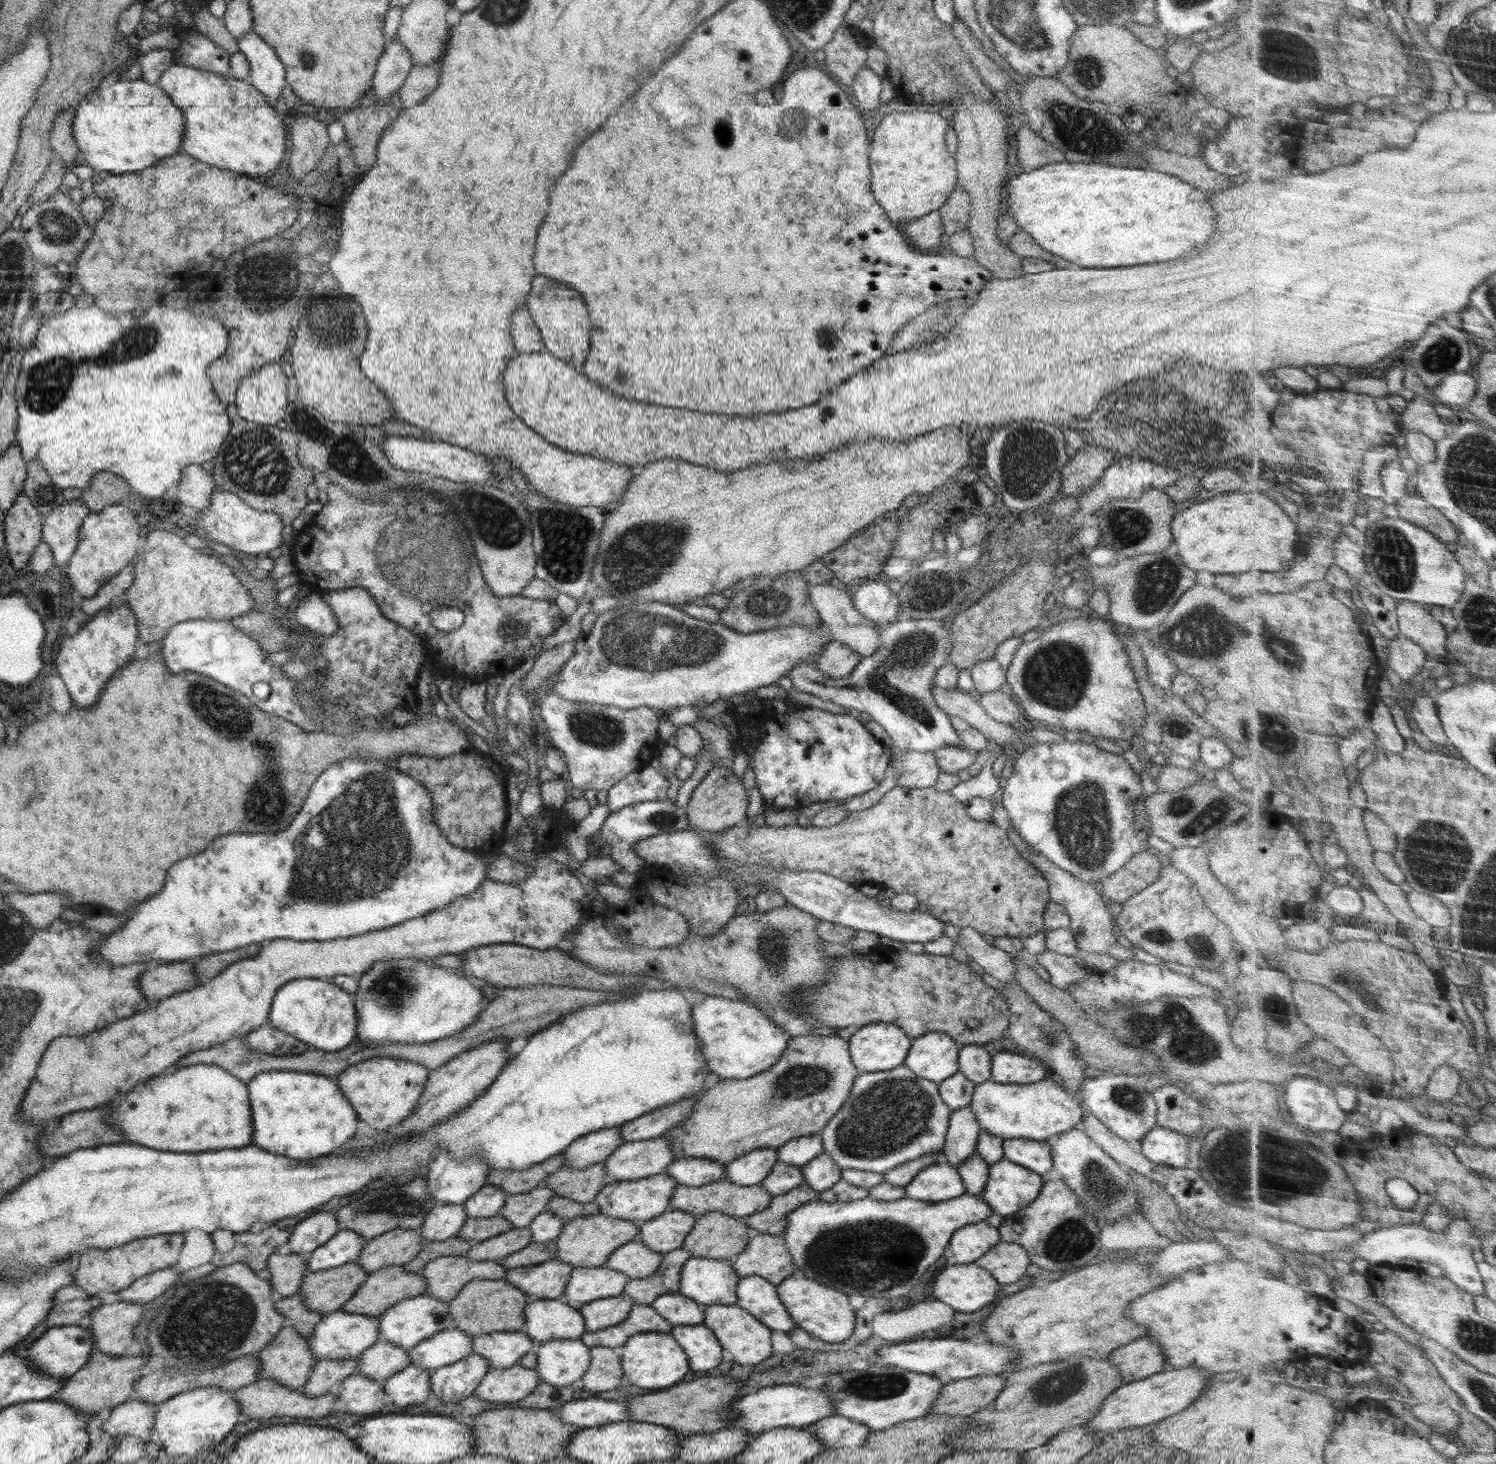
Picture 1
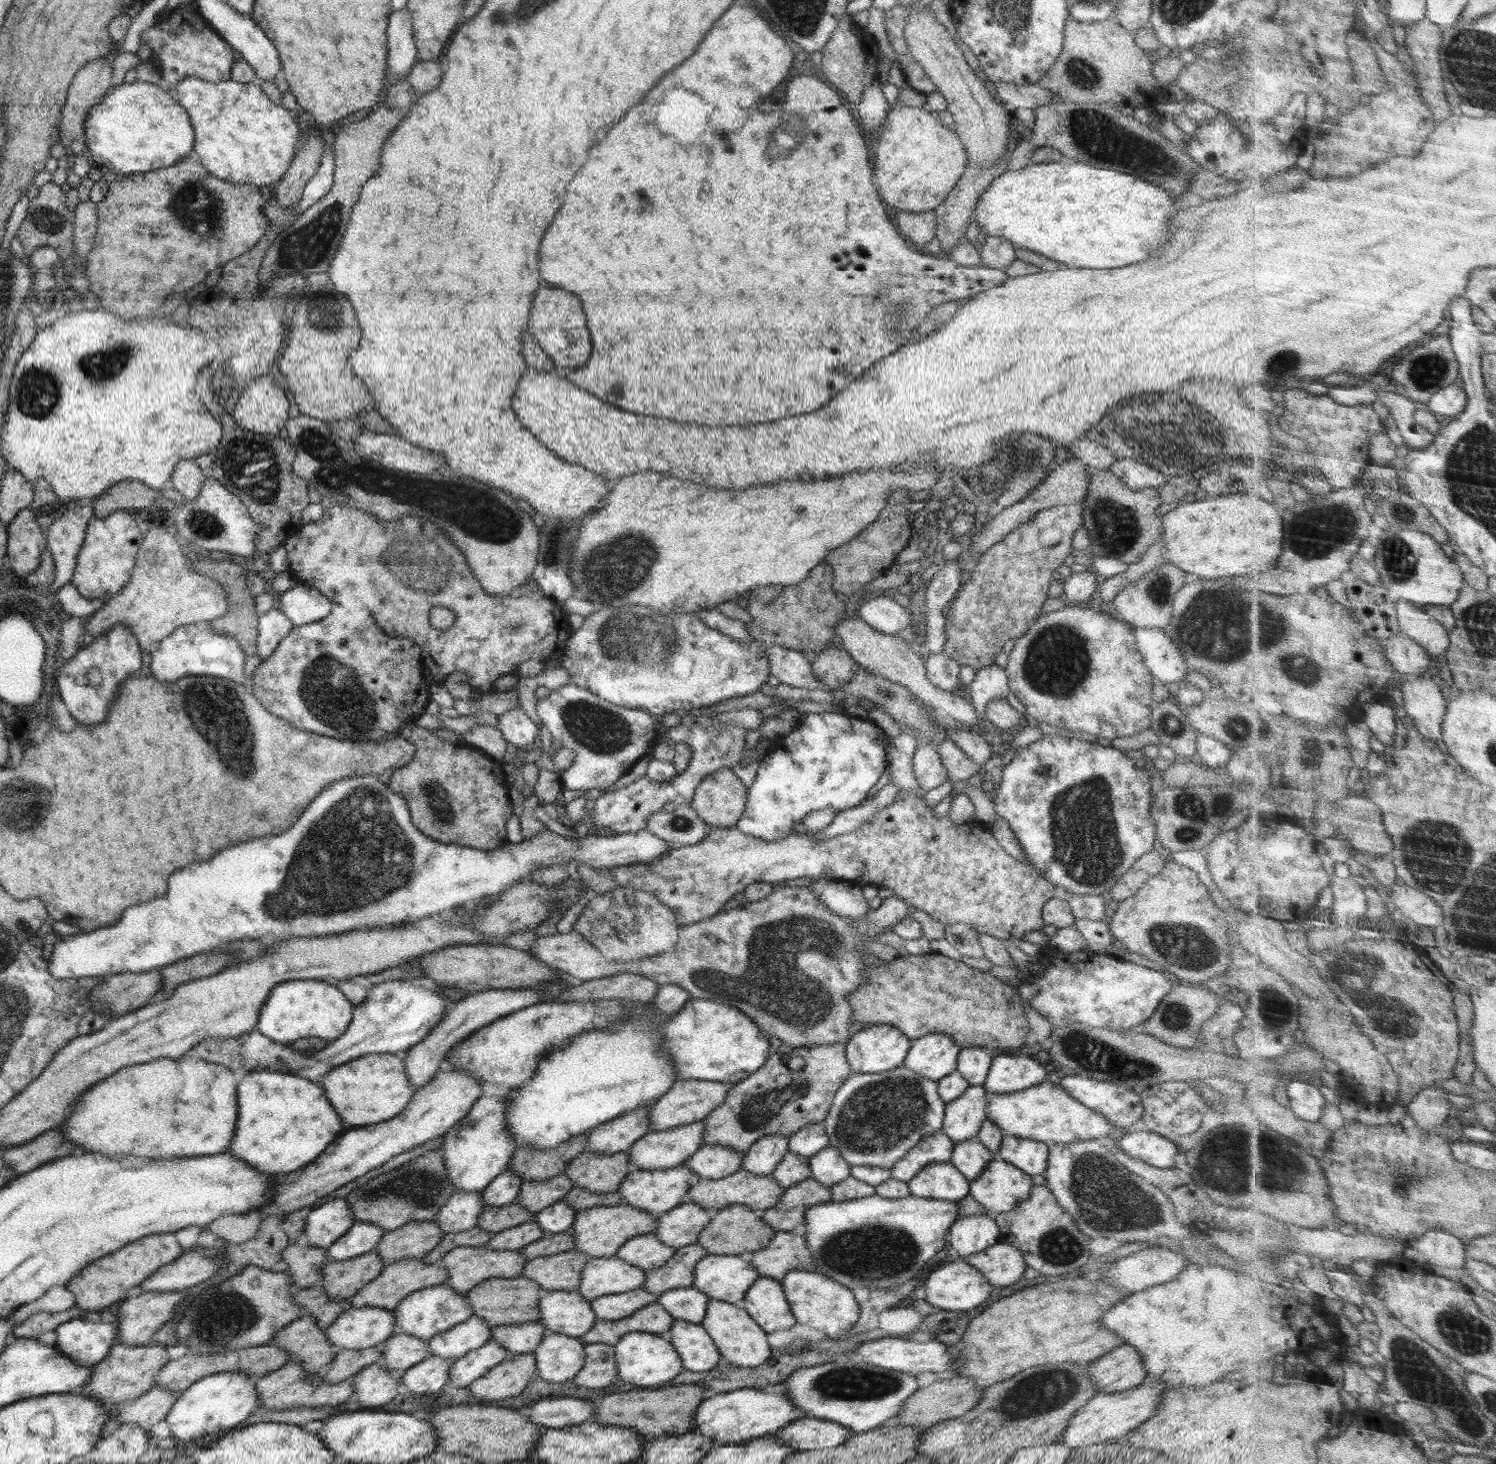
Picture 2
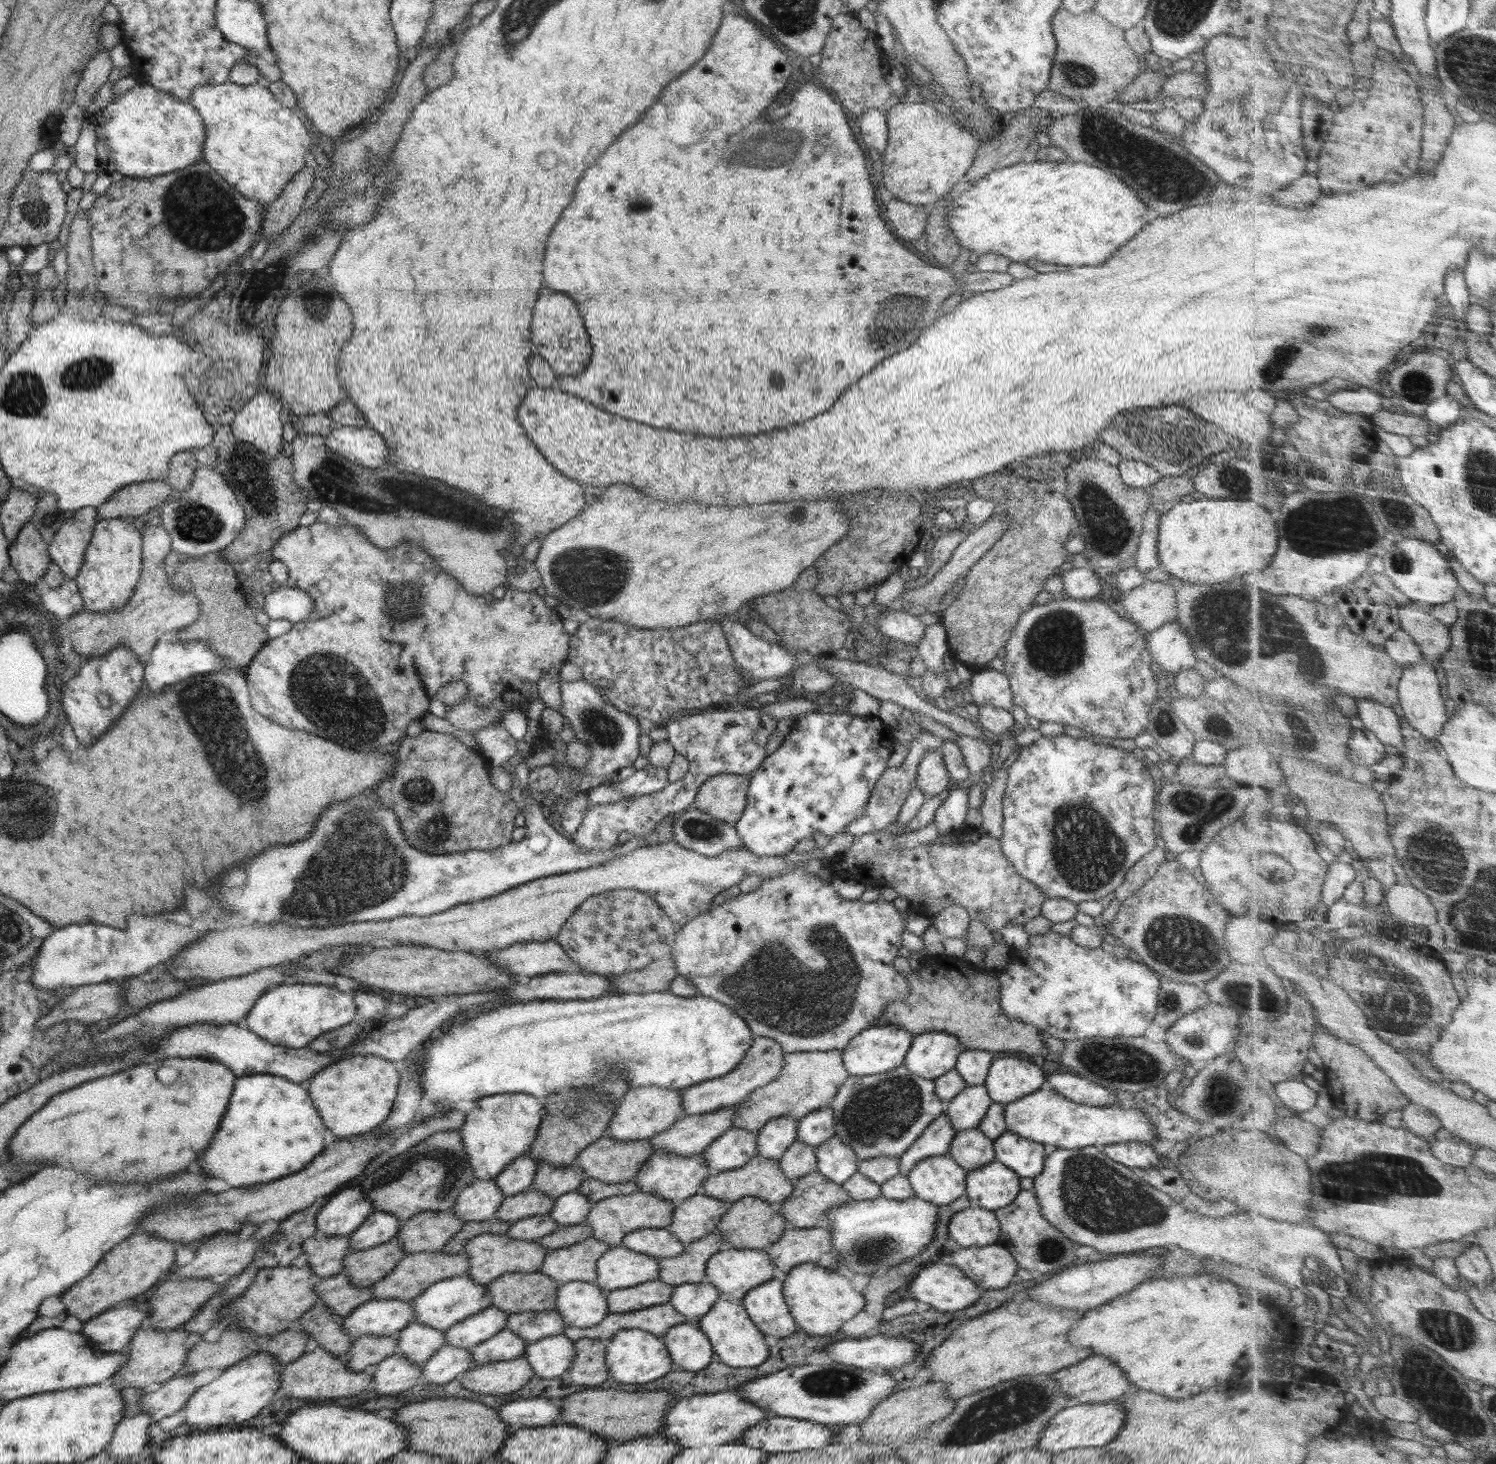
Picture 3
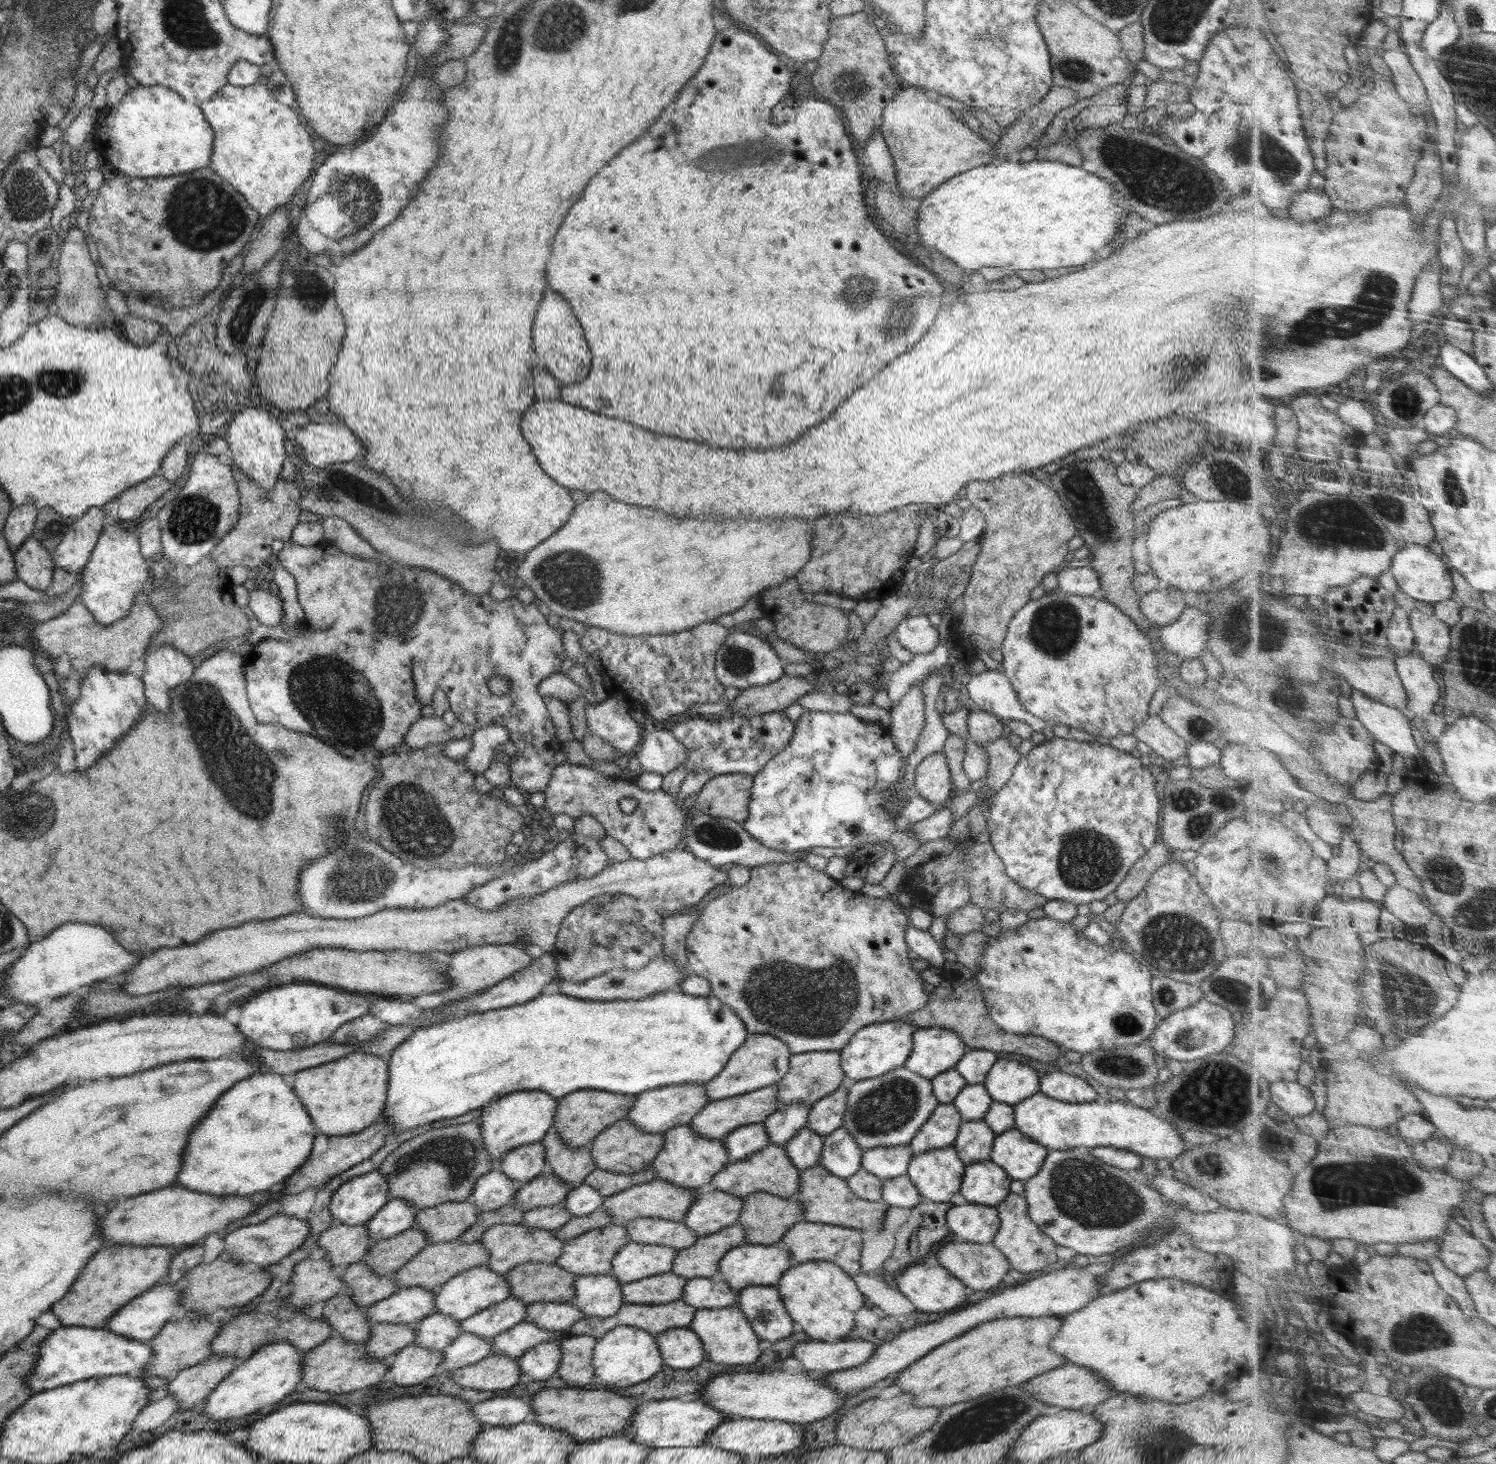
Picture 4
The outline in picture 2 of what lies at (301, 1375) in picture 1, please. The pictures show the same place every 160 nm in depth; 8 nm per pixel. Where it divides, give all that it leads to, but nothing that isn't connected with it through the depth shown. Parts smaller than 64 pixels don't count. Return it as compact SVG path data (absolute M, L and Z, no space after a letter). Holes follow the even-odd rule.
M306 1313L274 1334L271 1344L286 1350L289 1360L300 1363L310 1375L322 1374L336 1354L326 1333L314 1324L312 1315Z

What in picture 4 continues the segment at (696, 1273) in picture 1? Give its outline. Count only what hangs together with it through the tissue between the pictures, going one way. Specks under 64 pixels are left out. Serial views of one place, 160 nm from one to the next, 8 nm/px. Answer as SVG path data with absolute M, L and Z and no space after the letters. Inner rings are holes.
M745 1243L731 1248L719 1262L717 1277L726 1281L734 1290L746 1288L747 1286L771 1285L776 1286L782 1273L794 1265L794 1260L789 1250L782 1245L751 1245Z

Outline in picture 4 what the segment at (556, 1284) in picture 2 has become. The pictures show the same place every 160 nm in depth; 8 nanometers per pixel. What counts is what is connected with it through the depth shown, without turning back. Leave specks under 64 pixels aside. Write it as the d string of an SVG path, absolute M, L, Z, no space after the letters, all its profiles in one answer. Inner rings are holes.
M612 1224L586 1231L576 1238L568 1239L563 1243L563 1251L556 1264L565 1268L569 1273L579 1277L589 1274L611 1274L613 1266L612 1259L616 1253L630 1242L626 1227L622 1224Z

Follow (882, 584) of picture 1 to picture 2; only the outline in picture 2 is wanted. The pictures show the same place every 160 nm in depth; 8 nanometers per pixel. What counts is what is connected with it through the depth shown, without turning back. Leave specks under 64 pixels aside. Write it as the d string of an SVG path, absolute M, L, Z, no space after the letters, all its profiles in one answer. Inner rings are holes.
M875 593L860 608L860 618L877 632L897 635L913 624L911 613L897 601L892 593Z

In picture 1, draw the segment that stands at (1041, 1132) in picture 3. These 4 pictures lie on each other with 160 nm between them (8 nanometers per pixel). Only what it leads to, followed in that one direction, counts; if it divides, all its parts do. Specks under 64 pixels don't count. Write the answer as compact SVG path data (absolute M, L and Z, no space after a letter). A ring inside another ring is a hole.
M1044 1078L1027 1085L992 1080L981 1082L974 1087L970 1106L981 1130L1002 1140L1025 1138L1051 1141L1067 1130L1081 1128L1084 1119L1081 1104L1066 1089L1062 1089L1061 1082L1054 1078Z

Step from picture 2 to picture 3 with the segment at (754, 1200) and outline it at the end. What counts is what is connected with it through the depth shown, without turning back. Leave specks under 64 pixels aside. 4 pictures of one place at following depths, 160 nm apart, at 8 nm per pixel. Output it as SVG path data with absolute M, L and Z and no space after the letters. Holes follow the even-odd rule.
M754 1155L744 1166L727 1171L712 1172L703 1182L706 1196L717 1198L729 1204L744 1197L758 1197L773 1207L782 1204L793 1191L793 1180L780 1168L778 1161L762 1155Z

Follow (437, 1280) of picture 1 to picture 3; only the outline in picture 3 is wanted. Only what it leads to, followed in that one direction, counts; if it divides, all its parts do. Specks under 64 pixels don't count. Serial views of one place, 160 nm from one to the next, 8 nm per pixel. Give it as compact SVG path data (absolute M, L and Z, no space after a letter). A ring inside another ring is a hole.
M481 1234L467 1242L465 1250L470 1266L468 1275L474 1282L488 1285L504 1273L533 1273L539 1270L547 1255L547 1250L538 1240L514 1240L508 1235Z

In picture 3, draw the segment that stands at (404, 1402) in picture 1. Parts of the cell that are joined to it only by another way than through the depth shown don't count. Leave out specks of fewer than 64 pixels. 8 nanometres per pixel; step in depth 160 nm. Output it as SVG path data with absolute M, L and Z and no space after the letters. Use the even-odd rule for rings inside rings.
M442 1346L423 1366L422 1379L436 1386L449 1384L470 1369L472 1361L468 1349Z

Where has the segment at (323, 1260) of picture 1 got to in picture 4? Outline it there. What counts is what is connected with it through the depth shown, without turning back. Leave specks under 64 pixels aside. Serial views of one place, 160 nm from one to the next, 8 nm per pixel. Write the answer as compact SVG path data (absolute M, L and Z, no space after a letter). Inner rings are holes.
M390 1198L383 1207L366 1223L374 1241L390 1238L415 1225L414 1208L401 1198Z

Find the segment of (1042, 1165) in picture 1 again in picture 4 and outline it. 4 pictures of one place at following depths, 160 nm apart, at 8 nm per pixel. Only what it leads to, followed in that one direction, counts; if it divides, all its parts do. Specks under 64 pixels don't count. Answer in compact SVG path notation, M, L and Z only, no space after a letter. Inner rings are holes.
M1008 1129L1002 1134L995 1135L990 1160L1003 1168L1013 1180L1027 1181L1032 1178L1042 1166L1047 1155L1047 1148L1022 1134L1018 1129Z

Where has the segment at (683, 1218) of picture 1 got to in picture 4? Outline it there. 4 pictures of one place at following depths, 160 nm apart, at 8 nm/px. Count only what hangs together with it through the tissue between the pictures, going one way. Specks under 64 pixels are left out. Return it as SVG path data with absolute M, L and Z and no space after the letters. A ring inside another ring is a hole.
M718 1189L704 1194L695 1193L695 1201L686 1213L683 1223L698 1238L703 1237L738 1223L742 1207L741 1197Z

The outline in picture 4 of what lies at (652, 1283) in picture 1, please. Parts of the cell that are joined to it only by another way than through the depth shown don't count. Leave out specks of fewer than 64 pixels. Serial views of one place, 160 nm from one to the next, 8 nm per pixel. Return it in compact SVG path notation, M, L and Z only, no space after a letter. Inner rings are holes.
M734 1223L714 1234L699 1237L692 1246L677 1251L671 1271L685 1279L716 1278L724 1254L745 1243L743 1226Z

